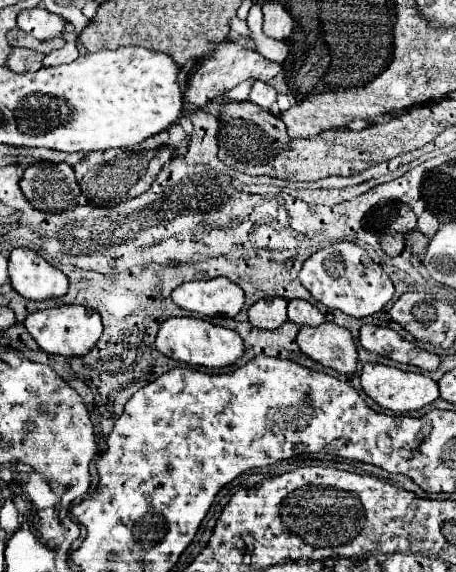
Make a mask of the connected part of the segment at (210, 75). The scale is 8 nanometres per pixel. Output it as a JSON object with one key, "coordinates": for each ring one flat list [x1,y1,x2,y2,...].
{"coordinates":[[222,41,222,43,214,43,214,51,198,65,198,69,190,75,188,85,184,89,184,99,188,101,190,109,202,109,206,107,210,101,214,101,218,95,228,93,232,87,236,87,238,83,242,83,248,77,254,79,262,79,265,83,269,82,272,77,276,77,280,73,280,65,272,63,268,59,264,59,258,51,242,47,240,43,232,43,232,41]]}

